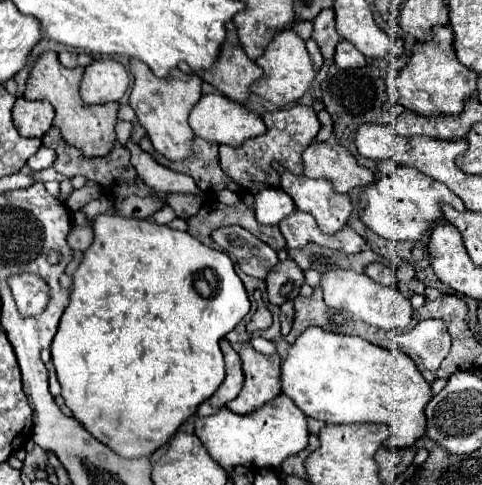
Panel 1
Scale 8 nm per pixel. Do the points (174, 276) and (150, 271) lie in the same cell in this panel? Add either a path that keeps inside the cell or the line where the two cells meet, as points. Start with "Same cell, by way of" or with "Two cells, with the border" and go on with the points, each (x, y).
Same cell, by way of (162, 275)

